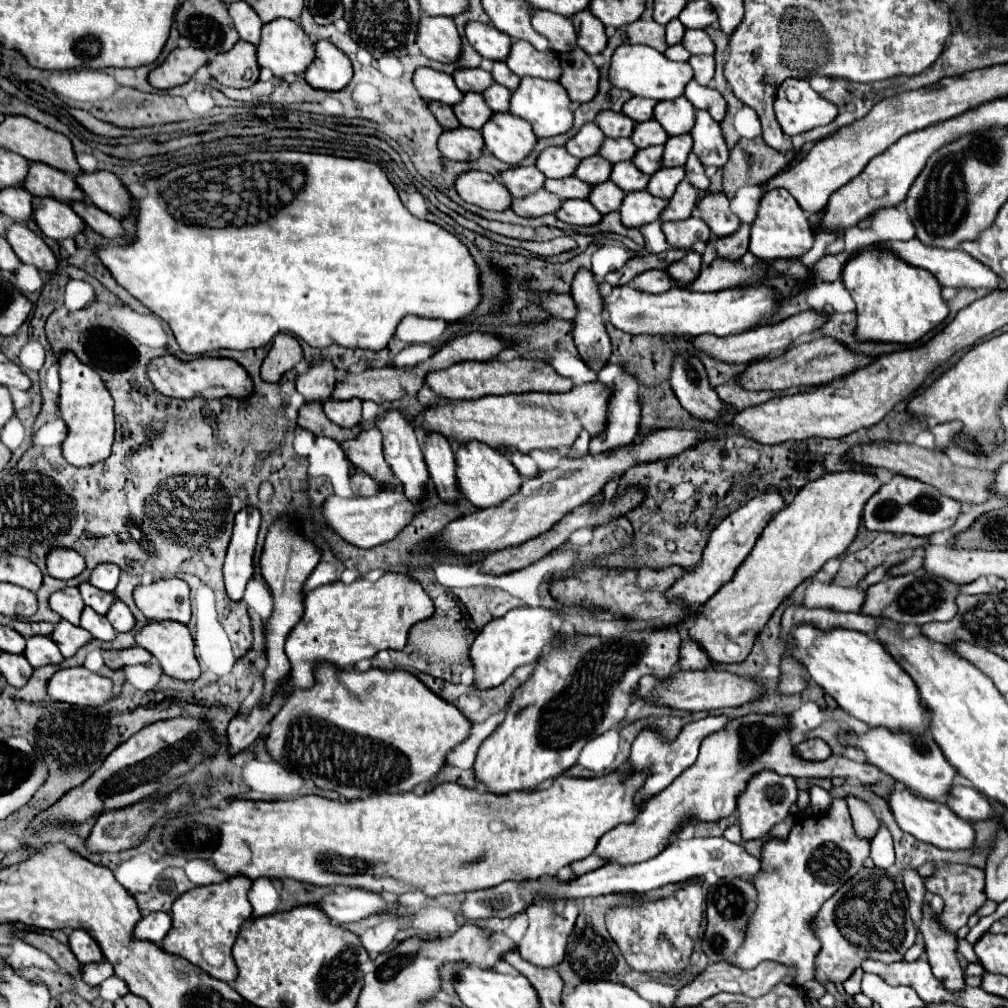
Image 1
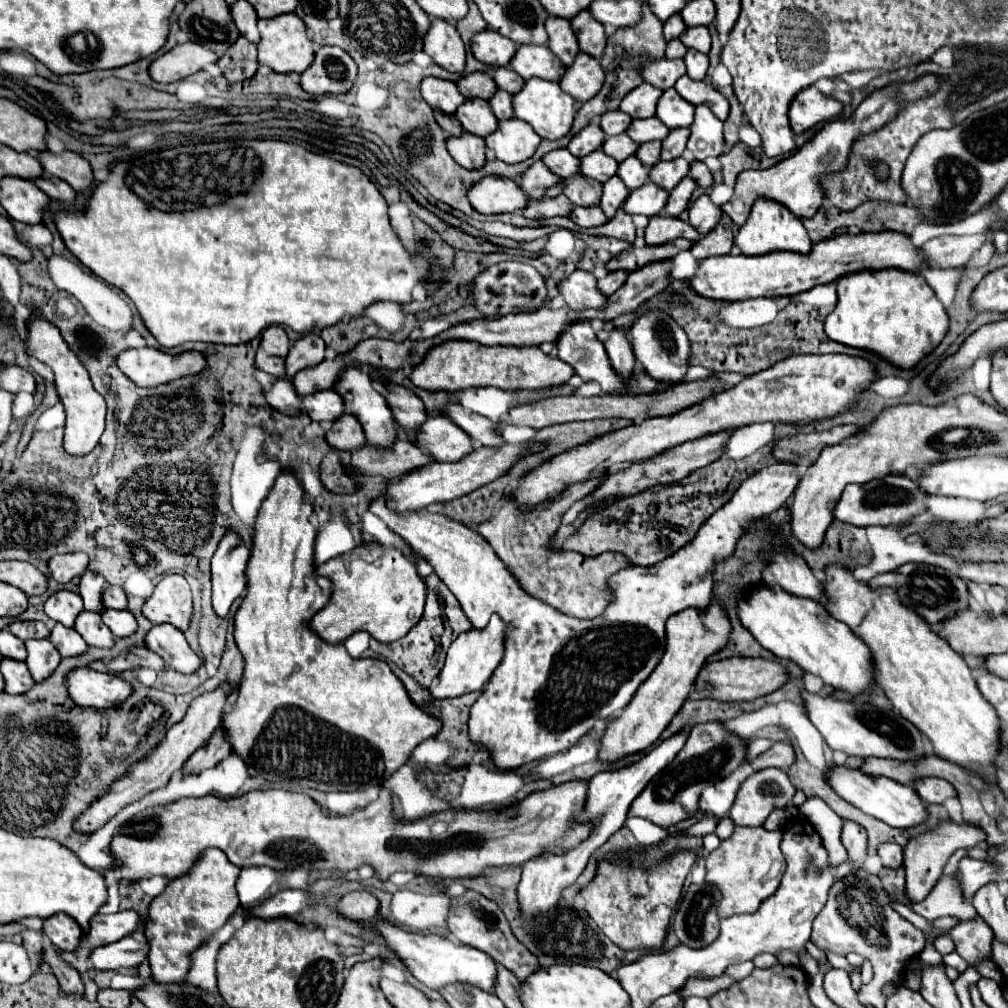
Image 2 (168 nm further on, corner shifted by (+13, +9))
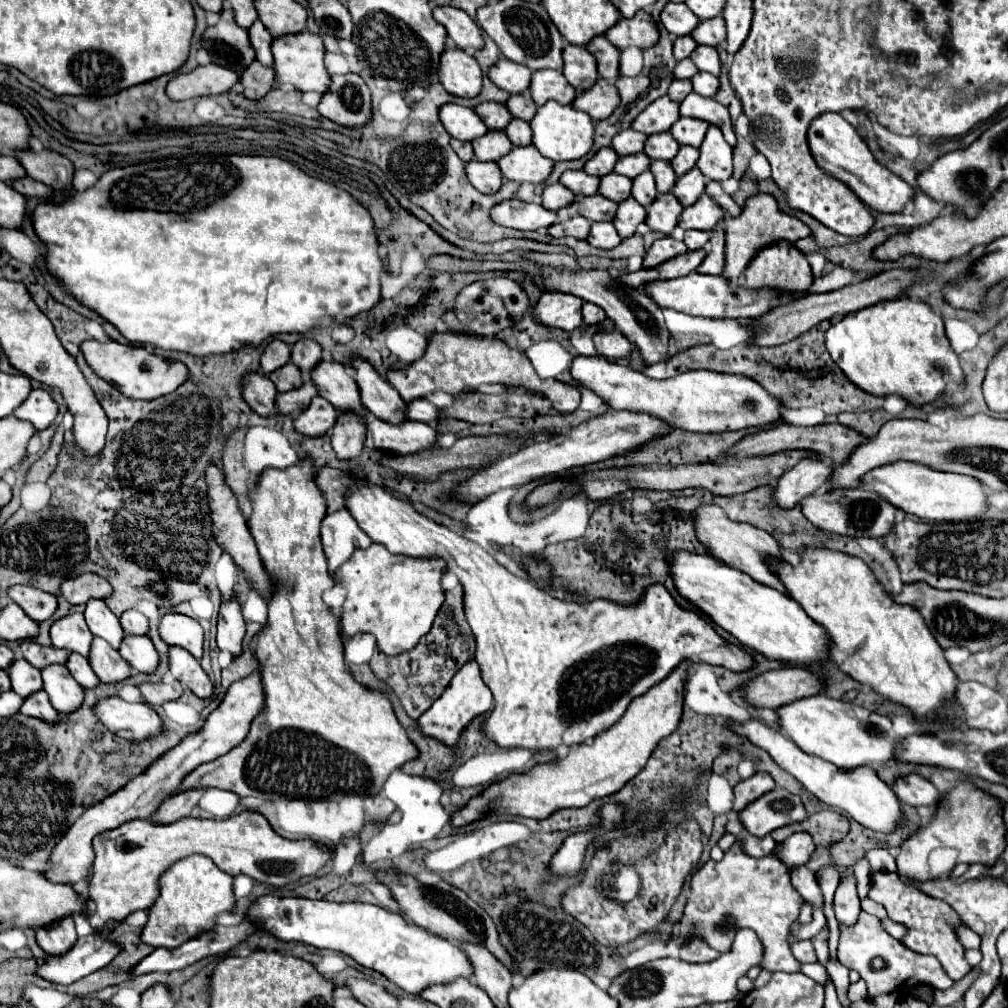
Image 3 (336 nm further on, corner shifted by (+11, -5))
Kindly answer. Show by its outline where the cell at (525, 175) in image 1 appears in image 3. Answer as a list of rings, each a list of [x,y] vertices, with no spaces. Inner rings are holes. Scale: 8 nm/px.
[[[551,184],[551,186],[545,186],[543,190],[543,206],[547,210],[559,210],[559,208],[565,208],[569,204],[573,204],[575,200],[575,194],[565,188],[563,184]]]

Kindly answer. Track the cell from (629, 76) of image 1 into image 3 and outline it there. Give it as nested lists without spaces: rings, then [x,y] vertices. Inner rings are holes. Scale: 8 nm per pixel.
[[[673,80],[673,84],[669,86],[669,98],[671,100],[685,100],[685,96],[693,92],[693,86],[691,86],[691,80]]]

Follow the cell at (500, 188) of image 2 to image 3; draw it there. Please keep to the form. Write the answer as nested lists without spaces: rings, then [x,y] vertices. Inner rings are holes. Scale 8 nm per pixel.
[[[515,198],[497,204],[497,208],[493,208],[491,212],[491,218],[495,224],[515,230],[539,230],[539,228],[549,228],[557,222],[555,212]]]

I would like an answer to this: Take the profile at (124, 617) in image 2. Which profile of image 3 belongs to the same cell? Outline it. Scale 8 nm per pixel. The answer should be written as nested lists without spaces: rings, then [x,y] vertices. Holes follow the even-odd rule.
[[[125,636],[125,644],[121,644],[119,654],[143,674],[153,674],[159,666],[159,654],[149,638],[141,636]]]

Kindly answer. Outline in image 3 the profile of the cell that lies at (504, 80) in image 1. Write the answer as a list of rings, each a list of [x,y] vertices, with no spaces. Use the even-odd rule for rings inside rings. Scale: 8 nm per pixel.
[[[521,94],[521,96],[511,96],[509,98],[509,104],[507,104],[509,112],[519,118],[519,120],[525,120],[525,122],[531,122],[535,112],[537,112],[537,106],[533,102],[533,98],[529,94]]]

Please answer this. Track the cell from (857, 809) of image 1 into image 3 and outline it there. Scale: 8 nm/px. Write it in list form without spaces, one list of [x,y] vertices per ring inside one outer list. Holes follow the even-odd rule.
[[[849,870],[841,882],[839,882],[839,888],[835,892],[835,902],[833,902],[833,908],[835,908],[835,916],[837,916],[837,922],[843,924],[843,926],[853,926],[859,918],[859,896],[857,896],[857,888],[855,888],[855,876],[853,876],[853,870]]]

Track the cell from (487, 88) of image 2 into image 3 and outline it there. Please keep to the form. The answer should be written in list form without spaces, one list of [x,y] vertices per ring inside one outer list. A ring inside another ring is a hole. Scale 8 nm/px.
[[[493,102],[479,104],[475,110],[477,110],[477,116],[481,116],[481,120],[487,124],[489,130],[505,130],[507,124],[513,120],[511,112],[503,104],[493,104]]]

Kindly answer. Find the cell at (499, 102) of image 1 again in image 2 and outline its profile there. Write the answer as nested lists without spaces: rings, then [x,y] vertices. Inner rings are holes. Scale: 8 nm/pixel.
[[[497,90],[489,100],[489,106],[493,110],[493,114],[503,120],[503,118],[511,118],[511,94],[507,94],[505,90]]]

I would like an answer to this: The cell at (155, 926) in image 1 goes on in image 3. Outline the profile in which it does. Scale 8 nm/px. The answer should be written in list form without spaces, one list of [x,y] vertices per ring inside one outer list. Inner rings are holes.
[[[97,934],[79,938],[75,942],[75,946],[61,954],[61,956],[51,956],[47,958],[37,970],[35,974],[47,982],[55,982],[55,984],[73,984],[79,978],[107,966],[119,952],[119,946],[105,940],[103,946],[97,950],[95,948],[95,938]]]

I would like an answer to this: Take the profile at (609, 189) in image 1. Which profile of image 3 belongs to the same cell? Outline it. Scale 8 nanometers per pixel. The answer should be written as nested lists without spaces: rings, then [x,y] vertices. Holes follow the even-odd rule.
[[[627,198],[627,200],[619,202],[617,216],[615,216],[613,224],[621,238],[629,238],[637,232],[637,226],[641,222],[645,222],[645,216],[647,216],[647,210],[641,204],[637,204],[635,198]]]

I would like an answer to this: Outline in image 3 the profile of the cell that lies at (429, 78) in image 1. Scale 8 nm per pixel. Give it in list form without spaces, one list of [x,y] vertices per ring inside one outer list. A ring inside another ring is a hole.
[[[445,104],[439,116],[441,116],[445,130],[449,130],[451,136],[461,142],[473,142],[475,138],[489,132],[489,128],[471,108],[463,108],[457,104]]]

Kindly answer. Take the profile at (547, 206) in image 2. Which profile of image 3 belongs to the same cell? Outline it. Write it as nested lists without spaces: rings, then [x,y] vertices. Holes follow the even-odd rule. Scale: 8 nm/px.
[[[573,216],[573,220],[567,222],[557,222],[551,228],[547,228],[547,232],[553,238],[561,238],[561,236],[573,236],[573,238],[587,238],[591,230],[589,220],[581,218],[581,216]]]

